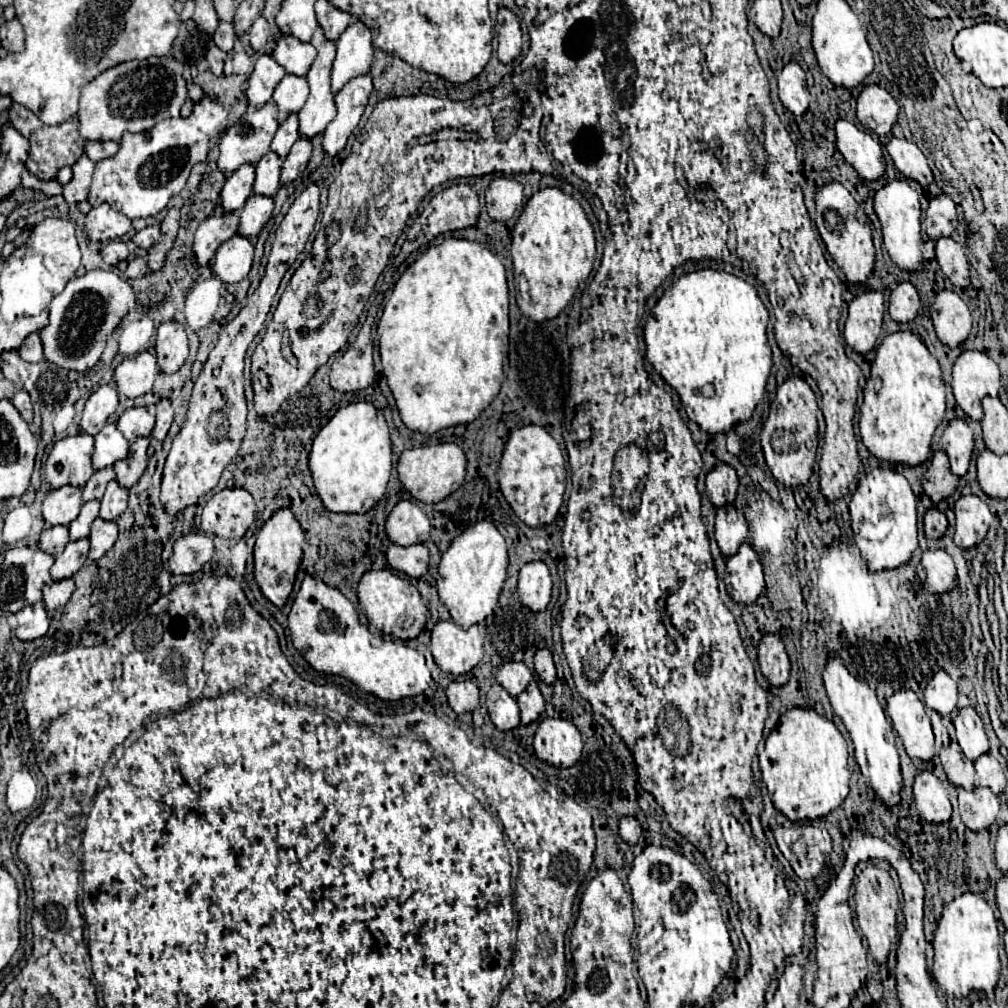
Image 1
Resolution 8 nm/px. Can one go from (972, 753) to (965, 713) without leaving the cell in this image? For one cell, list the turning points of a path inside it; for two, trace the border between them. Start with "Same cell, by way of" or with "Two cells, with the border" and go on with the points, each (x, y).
Same cell, by way of (973, 752)

